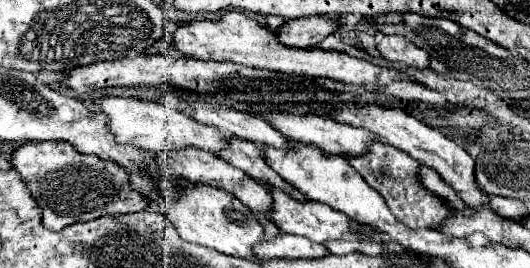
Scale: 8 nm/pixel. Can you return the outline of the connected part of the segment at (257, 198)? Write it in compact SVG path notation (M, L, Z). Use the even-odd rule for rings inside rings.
M185 148L185 150L177 150L177 152L165 150L165 152L157 154L157 164L159 164L161 172L171 174L171 178L179 178L179 180L189 180L193 184L209 184L213 188L221 188L221 190L233 194L235 198L239 198L253 212L271 214L271 210L273 210L271 208L273 196L271 196L269 188L261 186L259 182L249 178L239 168L235 168L229 162L221 160L215 152L205 152L205 150L197 150L197 148ZM163 166L165 166L165 170L163 170Z

